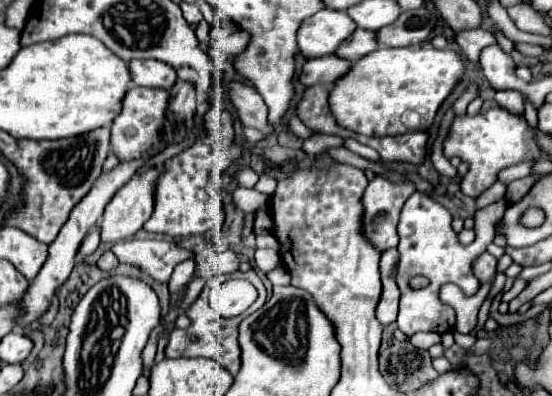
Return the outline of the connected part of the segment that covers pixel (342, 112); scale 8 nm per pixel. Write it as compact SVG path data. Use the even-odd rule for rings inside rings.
M381 46L335 82L329 106L337 122L365 136L397 136L427 130L441 104L465 74L465 60L459 52L437 48L387 48Z

